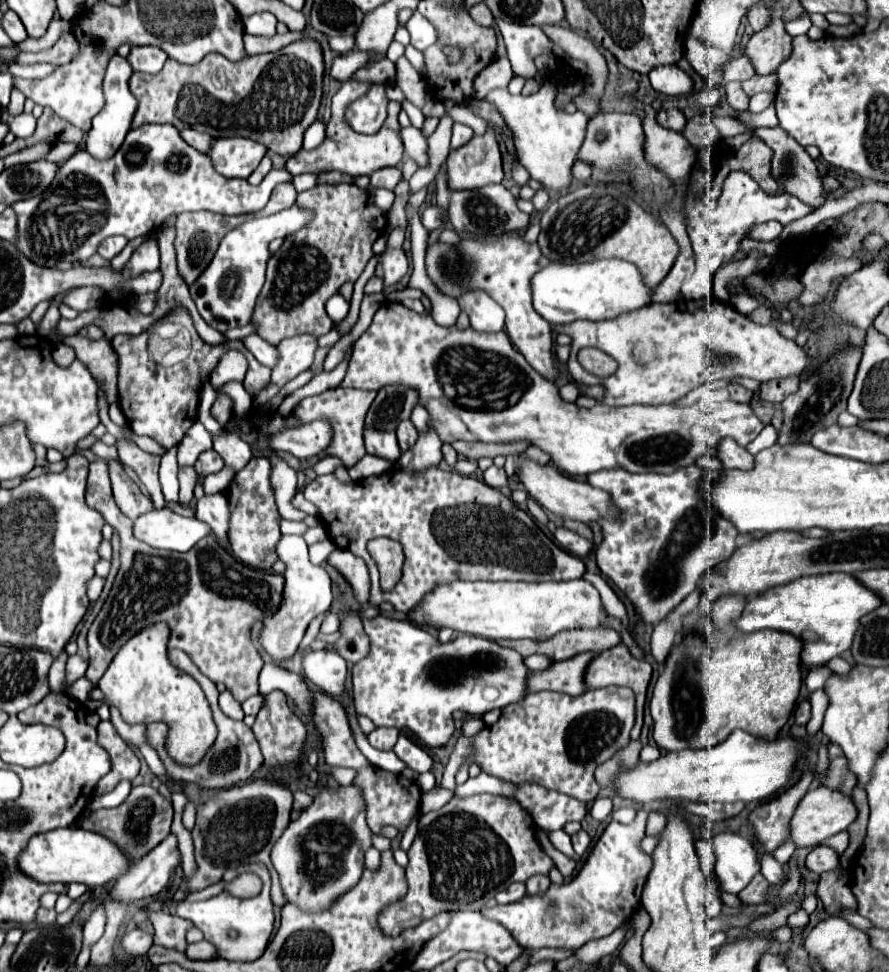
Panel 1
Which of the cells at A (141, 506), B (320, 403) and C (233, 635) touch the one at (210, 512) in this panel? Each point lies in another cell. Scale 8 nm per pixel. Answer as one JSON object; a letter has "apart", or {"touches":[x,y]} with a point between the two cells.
{"A":"apart","B":"apart","C":{"touches":[219,542]}}

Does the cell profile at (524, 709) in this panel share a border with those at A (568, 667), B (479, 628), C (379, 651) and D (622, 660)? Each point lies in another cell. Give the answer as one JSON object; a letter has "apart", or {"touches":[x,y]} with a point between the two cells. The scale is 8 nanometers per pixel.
{"A":{"touches":[556,691]},"B":"apart","C":{"touches":[515,702]},"D":{"touches":[634,698]}}

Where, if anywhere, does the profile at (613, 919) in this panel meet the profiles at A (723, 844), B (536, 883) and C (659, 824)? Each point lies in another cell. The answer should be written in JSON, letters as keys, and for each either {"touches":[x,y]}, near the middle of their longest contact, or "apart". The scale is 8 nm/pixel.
{"A":"apart","B":{"touches":[541,892]},"C":{"touches":[646,822]}}

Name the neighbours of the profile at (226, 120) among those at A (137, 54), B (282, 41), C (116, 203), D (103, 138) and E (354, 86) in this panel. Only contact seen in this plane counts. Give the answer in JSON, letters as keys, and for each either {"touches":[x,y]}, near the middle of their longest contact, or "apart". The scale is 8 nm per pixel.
{"A":{"touches":[152,73]},"B":{"touches":[277,50]},"C":{"touches":[157,123]},"D":{"touches":[134,98]},"E":{"touches":[293,153]}}

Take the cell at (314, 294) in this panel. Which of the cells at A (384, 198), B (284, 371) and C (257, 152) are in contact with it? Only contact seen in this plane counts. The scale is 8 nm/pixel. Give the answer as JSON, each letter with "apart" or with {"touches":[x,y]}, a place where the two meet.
{"A":{"touches":[375,203]},"B":{"touches":[296,335]},"C":"apart"}

